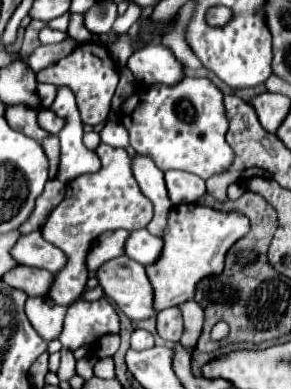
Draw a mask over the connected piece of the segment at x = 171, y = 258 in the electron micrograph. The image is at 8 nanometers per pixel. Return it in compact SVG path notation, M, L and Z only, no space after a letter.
M196 203L176 205L168 215L168 225L162 235L162 253L158 261L146 265L146 275L154 289L154 309L162 311L190 301L194 297L194 285L202 277L222 271L226 249L230 249L238 237L246 235L248 229L248 219L238 213L222 213Z

